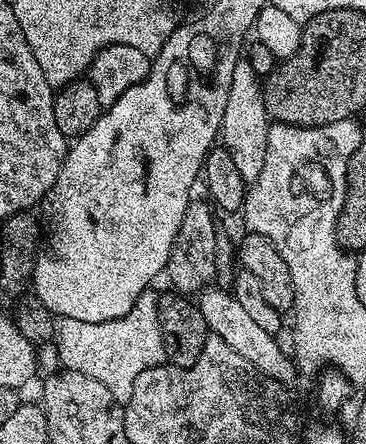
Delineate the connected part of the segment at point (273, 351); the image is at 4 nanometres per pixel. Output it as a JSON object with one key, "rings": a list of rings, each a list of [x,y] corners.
{"rings":[[[211,286],[203,289],[197,299],[198,308],[204,316],[207,329],[215,336],[224,339],[232,350],[236,350],[242,358],[247,358],[254,368],[260,370],[266,377],[280,381],[284,385],[291,385],[298,375],[298,367],[293,357],[286,351],[283,352],[281,346],[276,342],[277,337],[257,325],[249,313],[241,308],[234,296],[233,291],[229,289],[222,290],[220,286]]]}

